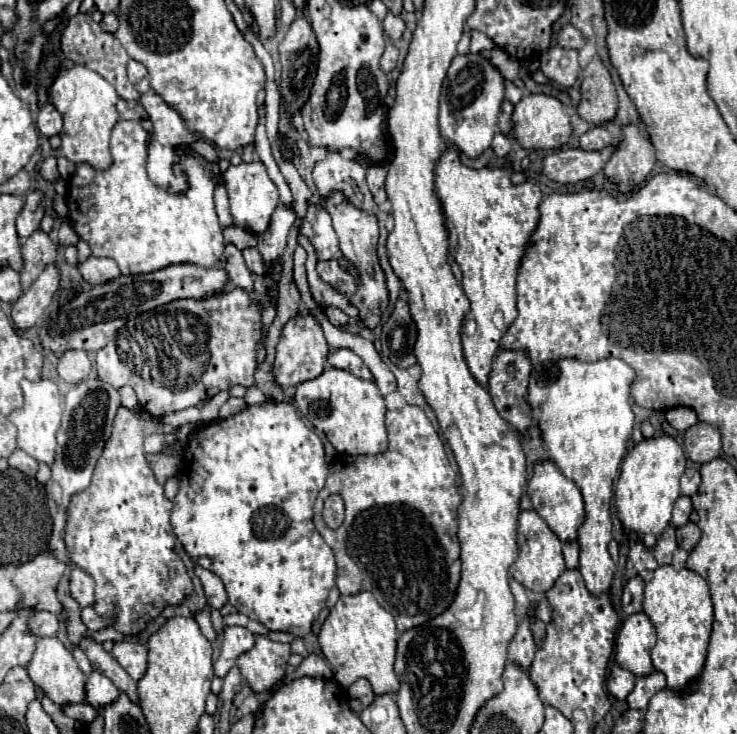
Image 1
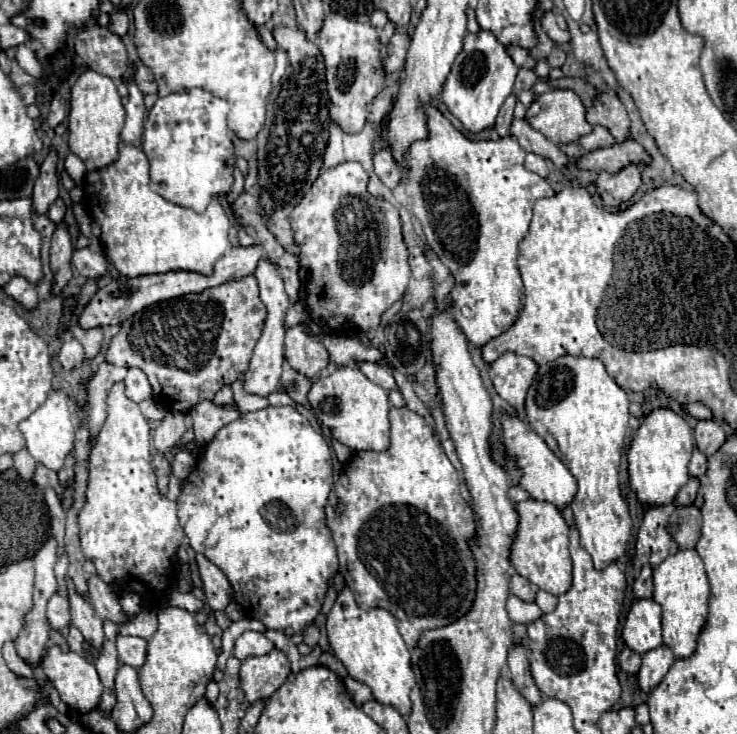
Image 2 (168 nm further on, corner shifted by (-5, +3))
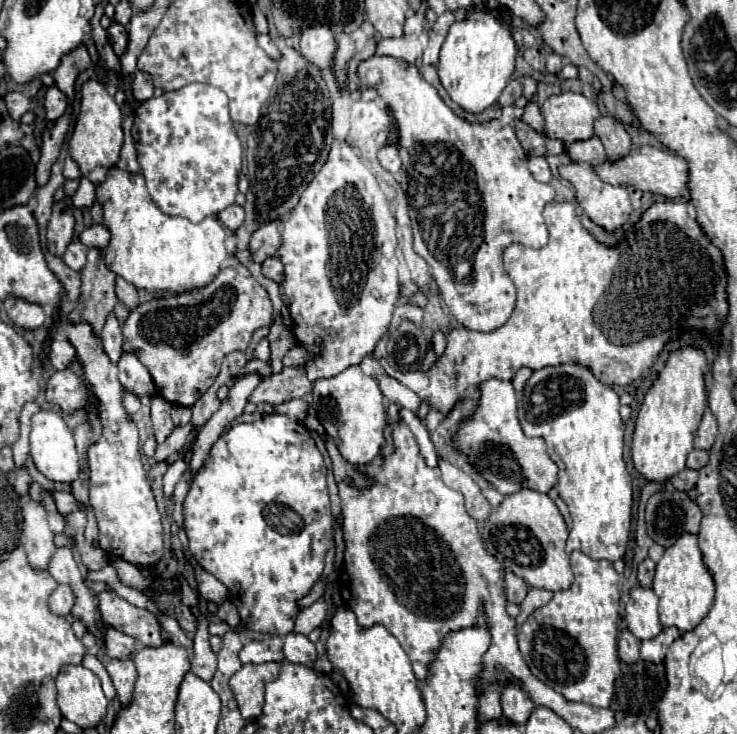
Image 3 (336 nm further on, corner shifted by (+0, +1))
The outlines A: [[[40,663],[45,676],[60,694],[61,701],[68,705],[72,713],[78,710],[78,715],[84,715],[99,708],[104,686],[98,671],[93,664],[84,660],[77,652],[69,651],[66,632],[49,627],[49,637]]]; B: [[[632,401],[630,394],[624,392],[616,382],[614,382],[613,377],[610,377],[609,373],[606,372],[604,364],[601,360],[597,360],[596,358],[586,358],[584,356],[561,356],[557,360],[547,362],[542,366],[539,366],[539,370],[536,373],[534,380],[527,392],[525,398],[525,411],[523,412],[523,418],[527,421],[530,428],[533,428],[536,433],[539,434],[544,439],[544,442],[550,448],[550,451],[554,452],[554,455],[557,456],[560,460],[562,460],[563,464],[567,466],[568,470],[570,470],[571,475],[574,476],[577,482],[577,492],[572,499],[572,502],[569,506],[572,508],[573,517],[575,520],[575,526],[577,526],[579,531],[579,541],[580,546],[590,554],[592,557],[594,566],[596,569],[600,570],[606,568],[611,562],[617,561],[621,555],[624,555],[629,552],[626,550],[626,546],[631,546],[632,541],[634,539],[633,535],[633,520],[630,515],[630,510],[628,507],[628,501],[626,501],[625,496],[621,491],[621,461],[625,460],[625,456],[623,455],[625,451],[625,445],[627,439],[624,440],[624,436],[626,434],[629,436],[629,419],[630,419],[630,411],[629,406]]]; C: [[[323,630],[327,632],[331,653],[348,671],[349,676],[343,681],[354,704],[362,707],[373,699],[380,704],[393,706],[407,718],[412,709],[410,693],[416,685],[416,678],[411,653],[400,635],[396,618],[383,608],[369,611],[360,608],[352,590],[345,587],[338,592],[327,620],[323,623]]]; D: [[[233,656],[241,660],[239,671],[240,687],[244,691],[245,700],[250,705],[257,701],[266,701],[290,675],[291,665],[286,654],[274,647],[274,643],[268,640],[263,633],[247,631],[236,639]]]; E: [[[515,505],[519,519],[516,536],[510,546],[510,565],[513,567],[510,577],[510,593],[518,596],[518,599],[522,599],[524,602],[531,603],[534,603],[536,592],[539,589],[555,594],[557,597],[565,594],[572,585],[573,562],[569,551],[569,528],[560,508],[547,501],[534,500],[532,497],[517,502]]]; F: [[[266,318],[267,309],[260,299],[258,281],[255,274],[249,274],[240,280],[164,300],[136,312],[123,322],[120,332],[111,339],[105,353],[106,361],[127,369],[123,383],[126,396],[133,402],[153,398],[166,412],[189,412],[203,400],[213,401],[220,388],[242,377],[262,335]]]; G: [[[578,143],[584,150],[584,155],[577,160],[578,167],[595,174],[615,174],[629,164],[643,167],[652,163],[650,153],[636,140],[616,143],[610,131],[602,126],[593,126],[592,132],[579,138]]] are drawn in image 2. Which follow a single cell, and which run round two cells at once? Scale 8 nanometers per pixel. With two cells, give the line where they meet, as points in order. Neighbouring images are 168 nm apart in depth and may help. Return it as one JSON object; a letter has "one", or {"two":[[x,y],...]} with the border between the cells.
{"A":{"two":[[45,649],[56,644],[63,651],[68,651]]},"B":"one","C":{"two":[[349,676],[364,683],[369,688],[373,698]]},"D":{"two":[[274,649],[262,655],[245,657],[241,661]]},"E":{"two":[[513,571],[515,570],[520,575],[526,577],[538,589]]},"F":{"two":[[127,369],[134,366],[139,367],[143,371],[151,386],[153,397]]},"G":{"two":[[615,143],[599,147],[584,152]]}}

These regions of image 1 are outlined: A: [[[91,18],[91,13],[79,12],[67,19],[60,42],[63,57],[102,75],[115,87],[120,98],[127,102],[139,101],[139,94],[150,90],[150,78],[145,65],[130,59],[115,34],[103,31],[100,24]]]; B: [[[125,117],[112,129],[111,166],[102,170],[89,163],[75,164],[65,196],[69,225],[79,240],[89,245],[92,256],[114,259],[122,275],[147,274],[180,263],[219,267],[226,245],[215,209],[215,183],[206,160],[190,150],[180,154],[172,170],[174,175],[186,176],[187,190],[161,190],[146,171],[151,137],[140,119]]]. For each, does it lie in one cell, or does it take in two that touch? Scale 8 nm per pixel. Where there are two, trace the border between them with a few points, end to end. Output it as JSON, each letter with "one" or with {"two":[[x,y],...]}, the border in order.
{"A":{"two":[[130,59],[125,68],[127,78],[140,93]]},"B":"one"}

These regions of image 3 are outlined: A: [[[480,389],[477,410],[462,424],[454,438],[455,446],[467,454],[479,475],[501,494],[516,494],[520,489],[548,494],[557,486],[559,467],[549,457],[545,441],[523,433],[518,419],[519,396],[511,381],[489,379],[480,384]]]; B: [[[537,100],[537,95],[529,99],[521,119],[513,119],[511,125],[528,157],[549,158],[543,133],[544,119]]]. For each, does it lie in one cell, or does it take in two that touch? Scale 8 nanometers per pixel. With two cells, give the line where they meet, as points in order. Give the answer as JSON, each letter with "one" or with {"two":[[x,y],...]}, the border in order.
{"A":"one","B":{"two":[[519,119],[531,126],[543,135]]}}

